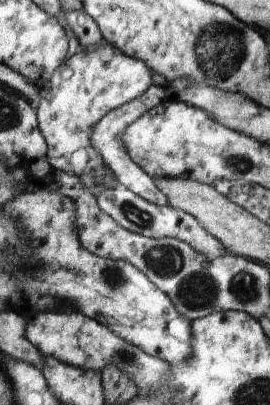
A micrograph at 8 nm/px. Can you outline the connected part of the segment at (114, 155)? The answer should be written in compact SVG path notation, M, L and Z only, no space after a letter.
M151 85L149 90L141 98L136 98L134 101L123 105L120 109L112 110L109 114L106 114L106 117L102 118L102 121L93 126L93 131L90 134L93 148L101 155L101 158L104 159L106 166L111 172L116 175L119 185L133 191L136 195L140 195L148 203L153 203L155 206L160 207L169 206L167 197L156 187L156 184L152 181L152 177L132 161L132 158L128 155L123 135L136 120L146 115L151 109L162 107L164 103L164 87Z

